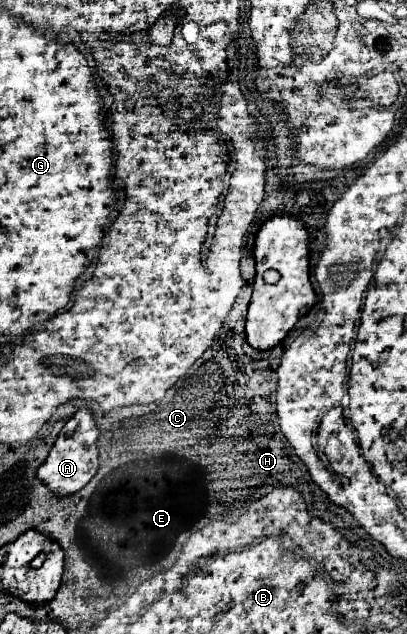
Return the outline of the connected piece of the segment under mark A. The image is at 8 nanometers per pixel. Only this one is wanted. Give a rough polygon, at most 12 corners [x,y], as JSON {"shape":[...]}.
{"shape":[[77,409],[37,477],[55,495],[97,473],[99,427]]}

